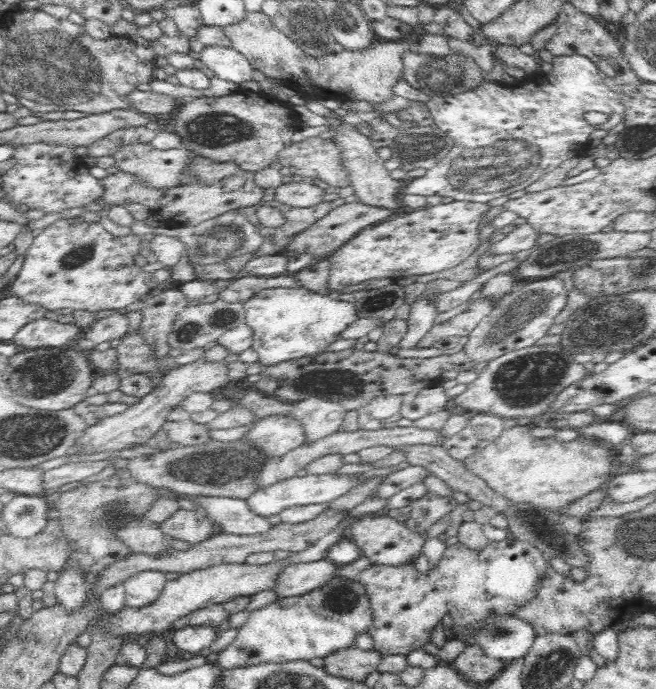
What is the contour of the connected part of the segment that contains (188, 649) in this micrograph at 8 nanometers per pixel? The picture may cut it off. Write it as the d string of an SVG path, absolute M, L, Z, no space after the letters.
M187 625L172 631L171 635L178 650L189 656L208 648L217 638L214 625Z

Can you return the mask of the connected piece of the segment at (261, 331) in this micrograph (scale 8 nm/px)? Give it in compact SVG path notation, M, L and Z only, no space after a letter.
M266 288L246 303L245 324L252 329L253 345L262 366L288 362L323 353L350 324L359 320L355 303L342 302L328 294L312 293L304 288Z

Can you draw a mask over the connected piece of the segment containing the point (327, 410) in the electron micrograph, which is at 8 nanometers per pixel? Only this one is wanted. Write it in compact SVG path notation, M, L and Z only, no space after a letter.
M311 397L295 402L295 409L290 415L303 426L307 438L305 444L312 444L312 442L316 442L316 440L320 440L320 438L324 438L328 434L340 431L345 414L346 411L339 404L330 402L330 400Z

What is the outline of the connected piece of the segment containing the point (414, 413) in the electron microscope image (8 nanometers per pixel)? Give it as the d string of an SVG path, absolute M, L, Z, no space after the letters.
M442 386L420 390L410 403L401 406L400 416L415 421L427 414L434 414L446 409L450 399L446 396L445 391Z

